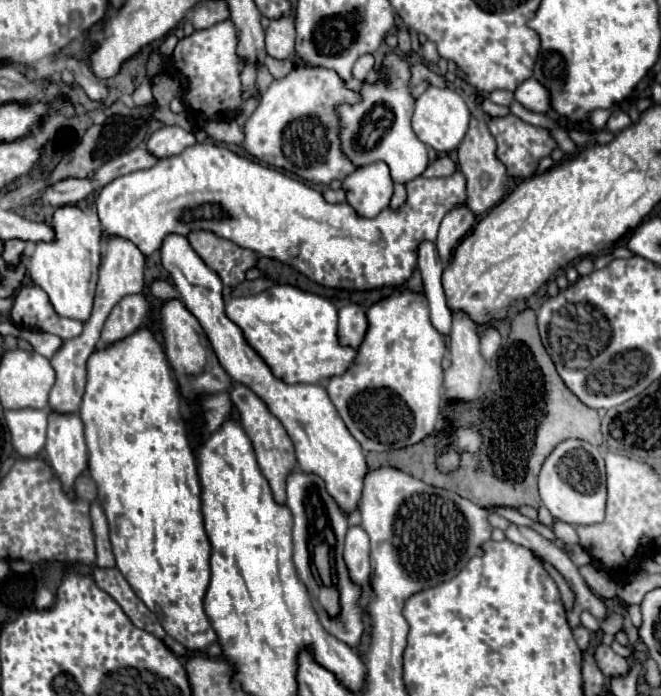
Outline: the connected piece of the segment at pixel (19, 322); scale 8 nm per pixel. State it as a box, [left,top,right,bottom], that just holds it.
[11,283,83,339]

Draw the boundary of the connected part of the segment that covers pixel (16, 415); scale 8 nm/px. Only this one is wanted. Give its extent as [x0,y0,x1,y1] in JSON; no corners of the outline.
[5,409,47,457]

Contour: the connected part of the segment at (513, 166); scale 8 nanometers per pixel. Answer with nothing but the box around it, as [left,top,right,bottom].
[489,113,557,179]

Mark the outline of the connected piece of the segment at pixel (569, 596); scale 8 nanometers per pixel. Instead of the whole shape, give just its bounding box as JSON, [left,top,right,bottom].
[541,561,573,611]

